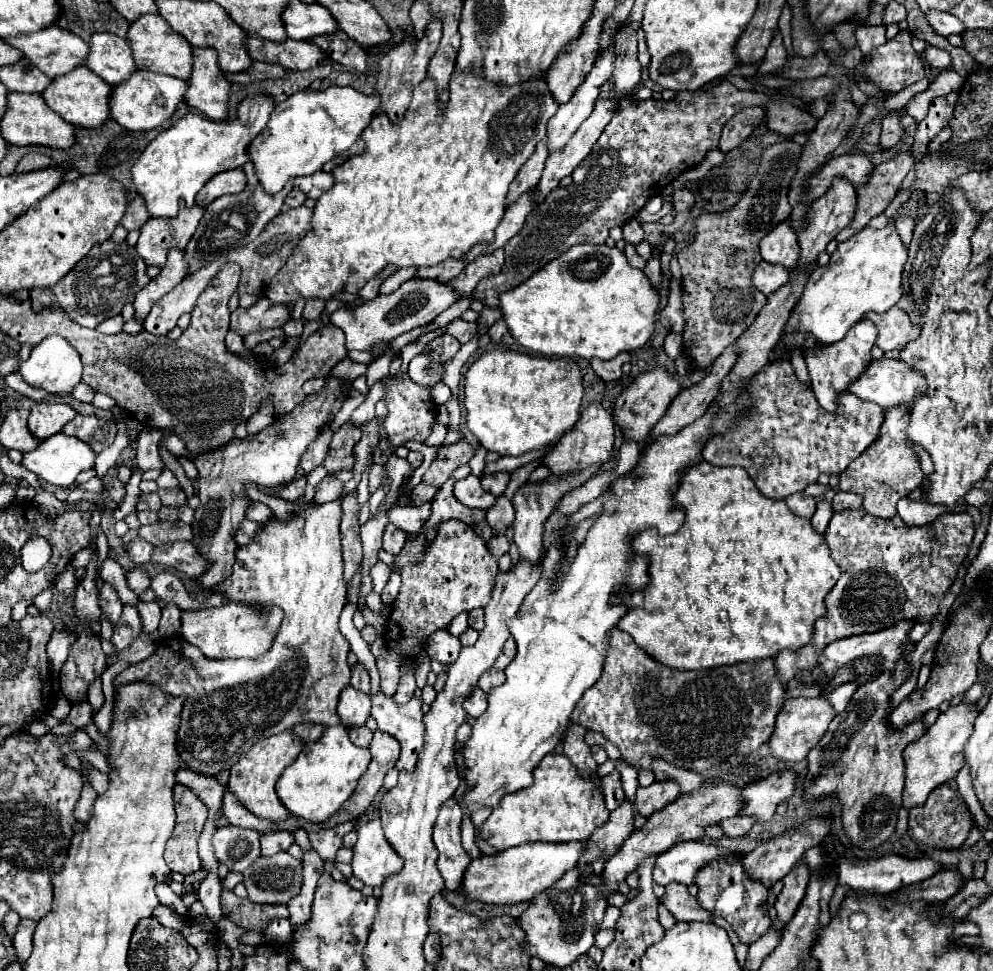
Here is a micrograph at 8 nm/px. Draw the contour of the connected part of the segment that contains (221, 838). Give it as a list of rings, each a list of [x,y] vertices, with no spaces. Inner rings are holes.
[[[225,825],[215,831],[211,843],[219,863],[225,863],[229,871],[245,871],[259,857],[259,837],[259,831]]]

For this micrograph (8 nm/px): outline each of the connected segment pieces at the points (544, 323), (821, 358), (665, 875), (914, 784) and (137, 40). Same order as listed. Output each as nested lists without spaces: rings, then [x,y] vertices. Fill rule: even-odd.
[[[575,245],[561,257],[553,259],[527,281],[499,297],[499,309],[511,337],[531,353],[545,357],[583,357],[583,359],[613,359],[621,351],[643,347],[655,331],[655,311],[659,293],[651,287],[641,269],[629,265],[619,249],[607,245]]]
[[[863,319],[857,327],[853,327],[853,331],[849,331],[849,335],[845,335],[845,339],[829,345],[829,347],[825,347],[825,351],[817,351],[817,355],[809,355],[809,359],[805,359],[809,377],[811,377],[811,389],[819,401],[819,405],[825,411],[829,411],[829,413],[837,411],[839,395],[849,391],[849,387],[867,371],[867,367],[871,363],[871,349],[875,345],[875,339],[877,339],[877,329],[873,327],[873,323]]]
[[[681,841],[673,845],[665,855],[657,857],[655,869],[653,869],[653,881],[659,885],[669,885],[673,881],[691,885],[695,881],[695,875],[705,865],[725,859],[727,863],[741,861],[741,853],[733,853],[721,845],[703,843],[703,841]]]
[[[951,705],[943,711],[937,721],[925,731],[923,737],[909,743],[903,751],[905,759],[905,789],[903,797],[907,805],[923,805],[927,795],[941,783],[953,781],[961,769],[961,751],[969,735],[973,733],[973,719],[977,717],[977,707],[973,705]]]
[[[145,15],[137,19],[137,23],[131,23],[127,41],[133,49],[133,57],[139,69],[171,75],[177,79],[187,81],[193,71],[193,47],[187,43],[187,39],[179,33],[175,33],[169,23],[161,15]]]

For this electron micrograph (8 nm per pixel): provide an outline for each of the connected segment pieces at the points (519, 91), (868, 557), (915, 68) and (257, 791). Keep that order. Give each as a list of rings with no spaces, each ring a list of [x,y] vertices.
[[[453,73],[451,77],[451,99],[447,103],[447,109],[441,113],[437,107],[437,91],[433,81],[427,77],[421,85],[415,87],[413,91],[413,101],[405,113],[405,117],[401,119],[401,123],[391,125],[389,119],[385,115],[377,115],[369,127],[363,131],[363,141],[365,141],[365,153],[347,159],[343,165],[337,165],[333,169],[333,177],[335,177],[335,185],[323,193],[317,199],[317,205],[313,209],[313,219],[311,219],[311,229],[307,231],[305,239],[299,241],[299,245],[293,249],[293,253],[289,255],[287,263],[277,271],[277,275],[271,279],[265,295],[271,299],[271,303],[275,305],[287,305],[289,309],[293,309],[293,305],[299,299],[327,299],[327,297],[337,297],[343,291],[347,291],[349,283],[355,283],[355,293],[369,281],[379,277],[387,267],[395,267],[395,269],[405,269],[405,267],[431,267],[437,265],[445,259],[461,259],[473,245],[477,243],[491,243],[493,235],[495,235],[495,227],[501,221],[501,215],[505,213],[505,195],[507,189],[511,185],[511,181],[515,179],[519,167],[529,159],[529,155],[533,155],[537,143],[545,137],[545,123],[549,121],[549,117],[553,117],[557,113],[557,103],[553,103],[553,97],[549,95],[549,89],[545,89],[545,77],[537,79],[537,81],[529,81],[529,83],[519,83],[513,87],[505,87],[505,85],[493,85],[489,81],[485,81],[479,75],[469,75],[469,73]]]
[[[861,509],[835,513],[827,527],[825,541],[831,549],[831,557],[841,569],[841,577],[825,599],[827,617],[815,623],[811,643],[801,647],[801,651],[781,651],[781,655],[775,657],[780,682],[785,685],[805,667],[813,669],[819,653],[837,639],[881,631],[899,619],[933,621],[939,613],[941,597],[953,585],[967,559],[973,533],[969,513],[945,515],[941,543],[933,543],[929,527],[909,527],[899,515],[881,519]]]
[[[905,29],[873,51],[871,61],[865,67],[865,75],[877,85],[879,91],[897,93],[925,77],[923,65],[911,45],[911,39],[911,31]]]
[[[285,731],[285,735],[273,735],[269,739],[263,739],[261,743],[253,745],[241,759],[237,765],[231,767],[231,779],[227,789],[233,791],[233,795],[243,803],[243,807],[247,811],[251,811],[257,817],[271,817],[273,823],[283,823],[289,817],[289,811],[285,809],[285,805],[279,801],[277,793],[275,793],[275,783],[281,777],[283,769],[289,767],[297,755],[301,753],[303,743],[301,739],[297,739],[295,735],[291,735],[289,731]]]

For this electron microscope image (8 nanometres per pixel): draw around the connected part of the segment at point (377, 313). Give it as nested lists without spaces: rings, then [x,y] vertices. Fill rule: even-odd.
[[[409,279],[397,291],[389,295],[377,295],[373,301],[363,303],[355,309],[340,308],[331,315],[330,320],[338,321],[338,326],[345,331],[345,347],[347,351],[359,349],[369,351],[375,343],[389,343],[397,335],[407,333],[419,325],[431,323],[441,311],[451,307],[457,301],[453,289],[449,285],[435,283],[431,279]]]

